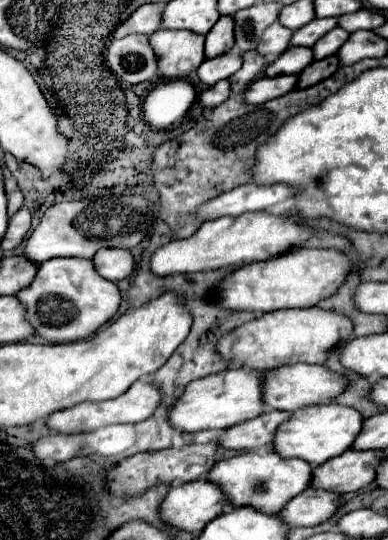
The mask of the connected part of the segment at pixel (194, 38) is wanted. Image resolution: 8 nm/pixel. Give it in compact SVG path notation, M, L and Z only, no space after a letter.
M158 29L150 35L158 59L158 75L164 79L182 79L204 61L204 35L192 31Z

